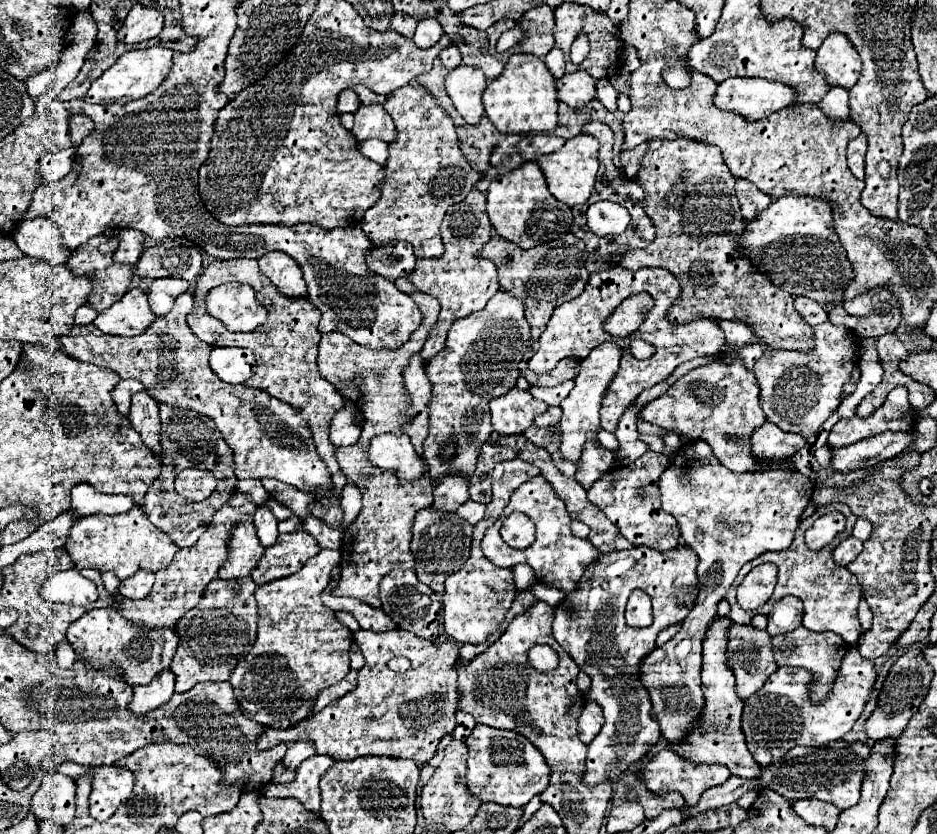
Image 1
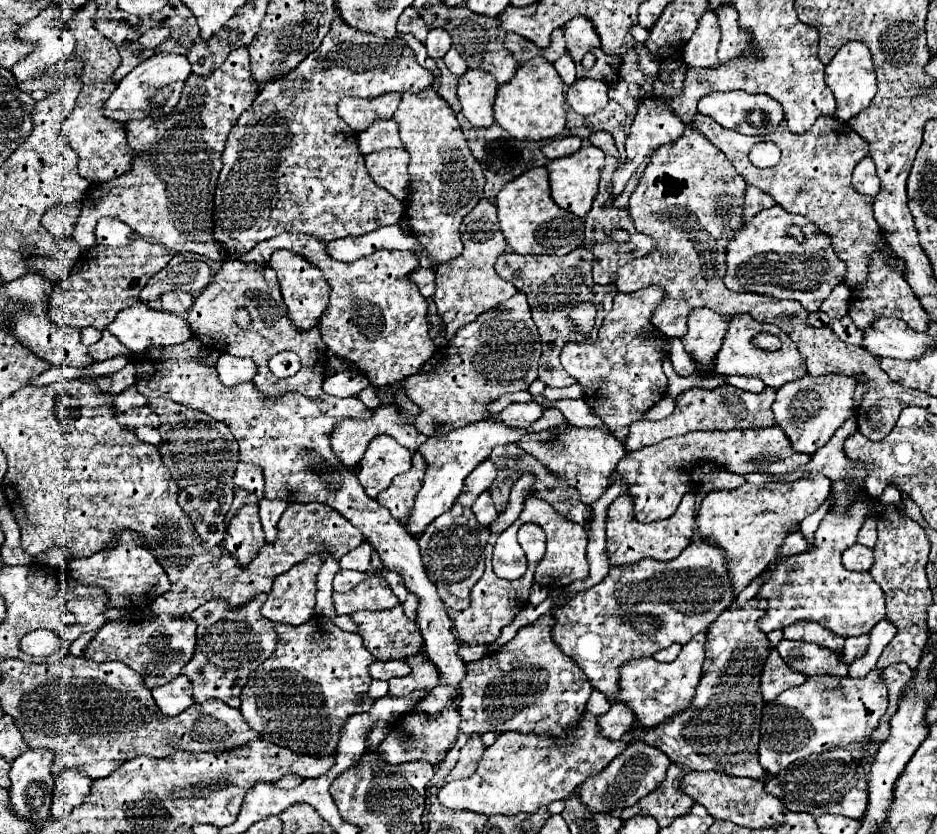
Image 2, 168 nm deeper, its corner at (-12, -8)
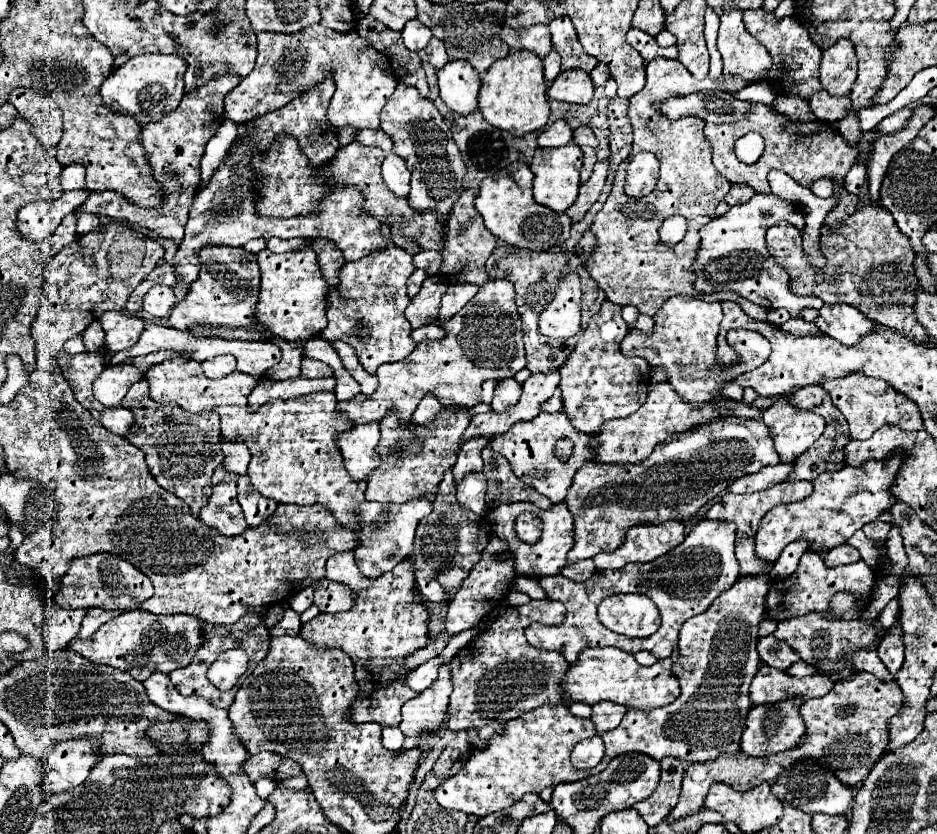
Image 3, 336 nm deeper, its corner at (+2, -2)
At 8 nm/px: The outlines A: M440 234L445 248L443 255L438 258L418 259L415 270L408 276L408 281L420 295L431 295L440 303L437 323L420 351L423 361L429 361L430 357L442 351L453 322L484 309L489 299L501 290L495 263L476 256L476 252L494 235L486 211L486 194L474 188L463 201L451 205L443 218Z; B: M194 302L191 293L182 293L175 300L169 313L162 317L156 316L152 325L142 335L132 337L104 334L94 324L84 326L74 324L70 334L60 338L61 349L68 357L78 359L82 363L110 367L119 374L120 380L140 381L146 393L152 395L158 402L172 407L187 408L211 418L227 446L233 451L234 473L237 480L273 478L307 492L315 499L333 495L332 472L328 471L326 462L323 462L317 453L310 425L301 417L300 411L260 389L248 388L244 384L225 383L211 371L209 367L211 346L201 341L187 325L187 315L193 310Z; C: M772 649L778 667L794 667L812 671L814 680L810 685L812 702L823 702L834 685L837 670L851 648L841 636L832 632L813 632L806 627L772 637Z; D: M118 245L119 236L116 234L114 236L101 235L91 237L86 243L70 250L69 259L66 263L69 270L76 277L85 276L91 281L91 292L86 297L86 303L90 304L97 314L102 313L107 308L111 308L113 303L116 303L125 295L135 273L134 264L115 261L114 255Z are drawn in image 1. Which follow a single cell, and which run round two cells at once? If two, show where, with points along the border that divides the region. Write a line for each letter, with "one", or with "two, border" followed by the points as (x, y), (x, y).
A: one
B: one
C: one
D: one

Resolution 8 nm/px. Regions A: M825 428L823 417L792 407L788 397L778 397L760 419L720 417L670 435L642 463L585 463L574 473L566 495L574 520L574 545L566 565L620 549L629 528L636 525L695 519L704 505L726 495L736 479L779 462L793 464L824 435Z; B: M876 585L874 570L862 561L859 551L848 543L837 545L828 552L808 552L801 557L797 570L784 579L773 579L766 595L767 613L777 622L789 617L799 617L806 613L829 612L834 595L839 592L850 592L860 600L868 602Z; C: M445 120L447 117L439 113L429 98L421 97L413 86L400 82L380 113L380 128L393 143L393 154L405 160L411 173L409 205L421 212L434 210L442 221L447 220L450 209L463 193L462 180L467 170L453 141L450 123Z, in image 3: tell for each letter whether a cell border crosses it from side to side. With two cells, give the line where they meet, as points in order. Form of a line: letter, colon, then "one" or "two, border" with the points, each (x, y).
A: two, border (762, 418), (762, 423), (768, 429), (769, 438), (780, 461)
B: two, border (825, 552), (822, 560), (828, 567), (861, 560)
C: one

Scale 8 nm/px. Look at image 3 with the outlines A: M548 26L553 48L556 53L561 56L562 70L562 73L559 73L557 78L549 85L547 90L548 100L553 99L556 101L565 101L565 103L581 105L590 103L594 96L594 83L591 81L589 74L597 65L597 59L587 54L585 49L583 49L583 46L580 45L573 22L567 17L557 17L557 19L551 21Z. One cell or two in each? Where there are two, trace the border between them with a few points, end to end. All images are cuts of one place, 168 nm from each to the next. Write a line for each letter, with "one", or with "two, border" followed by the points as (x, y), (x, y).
A: two, border (562, 71), (569, 68), (580, 68), (589, 73)

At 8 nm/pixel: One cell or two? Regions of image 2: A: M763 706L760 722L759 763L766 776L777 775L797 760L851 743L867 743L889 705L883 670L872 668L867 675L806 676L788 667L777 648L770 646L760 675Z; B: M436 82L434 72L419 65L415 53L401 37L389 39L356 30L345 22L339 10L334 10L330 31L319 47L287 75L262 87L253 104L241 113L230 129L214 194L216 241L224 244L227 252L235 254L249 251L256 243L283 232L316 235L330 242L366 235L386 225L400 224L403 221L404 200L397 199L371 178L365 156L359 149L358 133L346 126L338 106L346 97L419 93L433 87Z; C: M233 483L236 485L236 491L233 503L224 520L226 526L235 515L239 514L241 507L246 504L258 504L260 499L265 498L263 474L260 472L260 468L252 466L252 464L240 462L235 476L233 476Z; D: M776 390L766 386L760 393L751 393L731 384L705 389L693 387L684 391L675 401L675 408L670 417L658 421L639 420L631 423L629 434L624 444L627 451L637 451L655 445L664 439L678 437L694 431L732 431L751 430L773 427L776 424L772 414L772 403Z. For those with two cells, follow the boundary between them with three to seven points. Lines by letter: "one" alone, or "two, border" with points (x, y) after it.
A: two, border (807, 676), (802, 683), (786, 688), (775, 698), (766, 702)
B: one
C: two, border (236, 488), (240, 487), (248, 490), (259, 499)
D: one

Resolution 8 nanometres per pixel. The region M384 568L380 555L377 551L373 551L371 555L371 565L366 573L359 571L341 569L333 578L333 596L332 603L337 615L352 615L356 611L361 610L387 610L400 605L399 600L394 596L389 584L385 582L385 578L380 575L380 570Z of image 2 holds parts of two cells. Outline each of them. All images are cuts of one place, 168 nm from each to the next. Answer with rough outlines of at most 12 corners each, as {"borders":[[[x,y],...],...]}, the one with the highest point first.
{"borders":[[[374,550],[366,578],[333,593],[337,615],[400,605]],[[341,569],[333,578],[334,592],[347,592],[366,573]]]}

